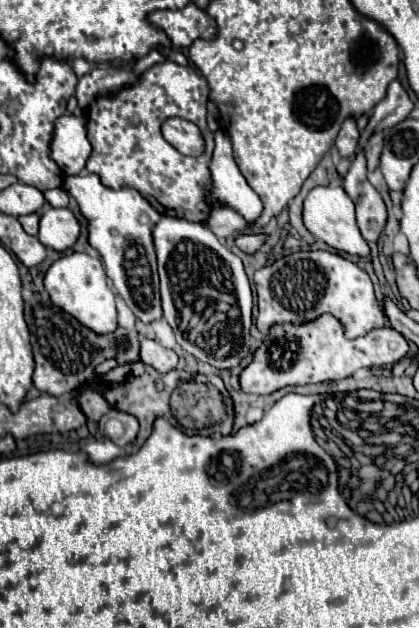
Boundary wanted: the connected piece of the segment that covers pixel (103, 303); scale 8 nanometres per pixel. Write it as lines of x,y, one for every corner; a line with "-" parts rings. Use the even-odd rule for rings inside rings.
86,253
64,255
50,265
44,277
44,287
50,293
54,305
76,317
84,327
92,329
96,335
114,333
118,327
116,321
116,295
110,289
100,259
94,259

